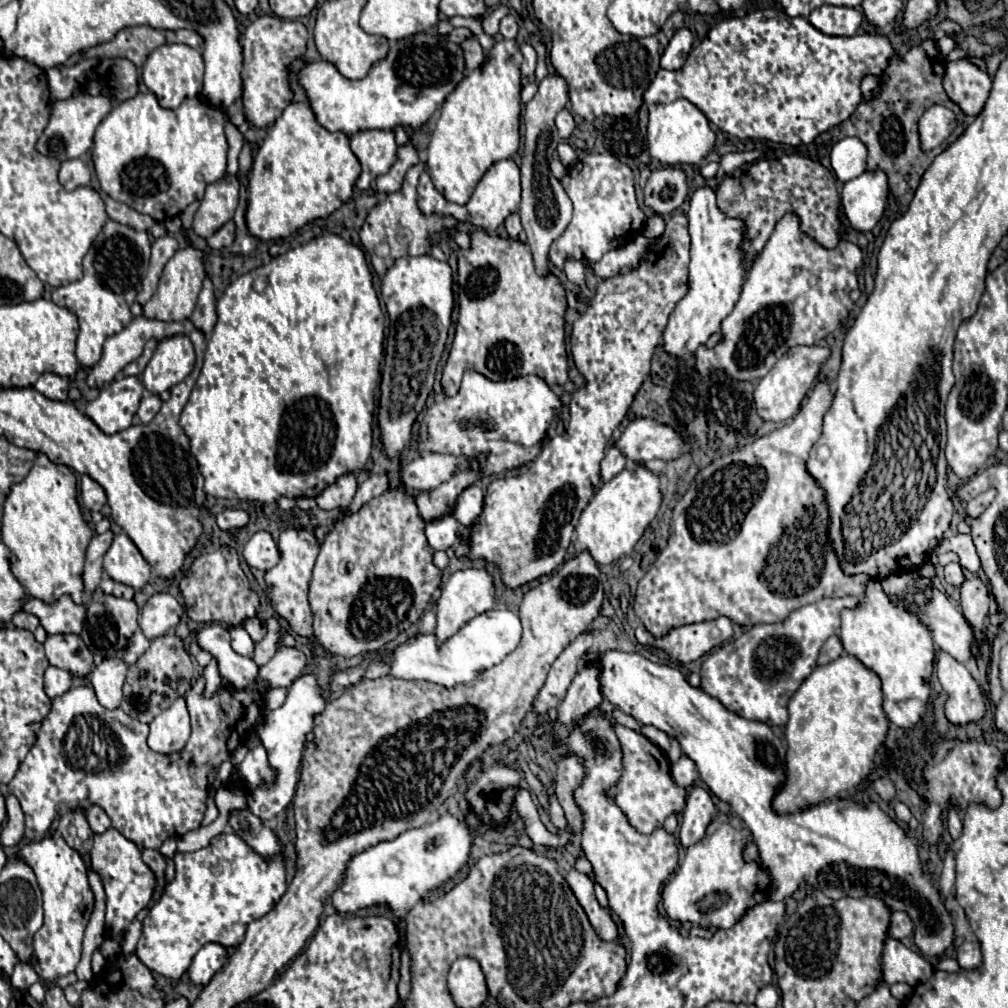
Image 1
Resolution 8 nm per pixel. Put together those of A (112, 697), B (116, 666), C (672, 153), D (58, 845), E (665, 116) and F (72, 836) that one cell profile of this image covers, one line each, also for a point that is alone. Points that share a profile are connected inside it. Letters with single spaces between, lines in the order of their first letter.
A B
C E
D
F

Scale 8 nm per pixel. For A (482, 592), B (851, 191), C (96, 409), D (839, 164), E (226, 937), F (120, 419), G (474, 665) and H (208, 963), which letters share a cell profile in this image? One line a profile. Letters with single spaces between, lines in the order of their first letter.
A
B
C F
D
E
G
H

